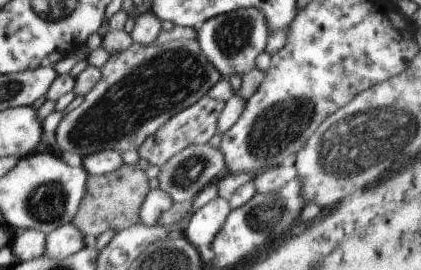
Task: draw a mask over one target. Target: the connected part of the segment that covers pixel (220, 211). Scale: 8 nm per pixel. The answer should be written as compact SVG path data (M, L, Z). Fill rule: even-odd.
M218 195L190 214L183 236L198 249L199 254L211 248L211 242L222 228L231 209L229 200Z

